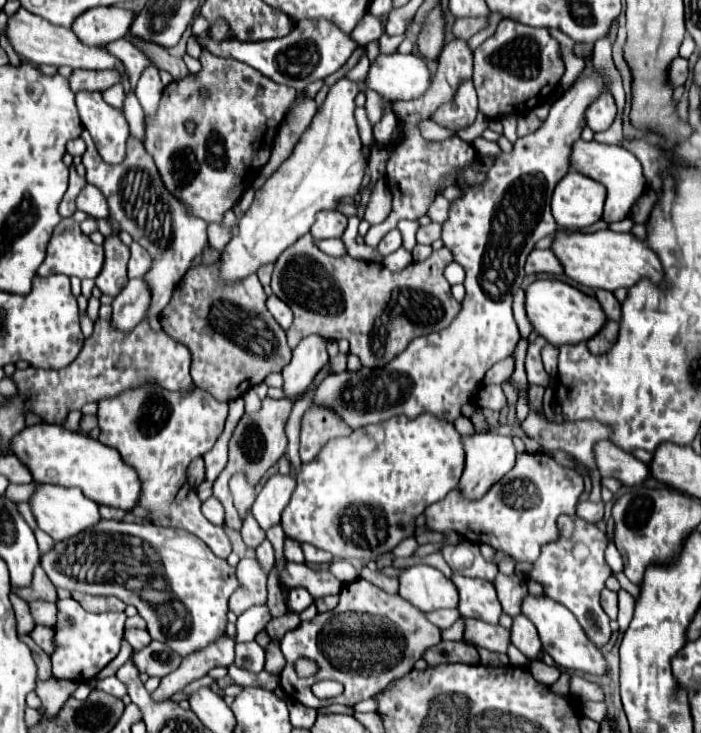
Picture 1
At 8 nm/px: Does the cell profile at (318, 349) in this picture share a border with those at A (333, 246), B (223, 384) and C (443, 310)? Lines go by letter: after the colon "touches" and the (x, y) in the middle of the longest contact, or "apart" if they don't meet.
A: apart
B: touches (288, 362)
C: touches (310, 334)

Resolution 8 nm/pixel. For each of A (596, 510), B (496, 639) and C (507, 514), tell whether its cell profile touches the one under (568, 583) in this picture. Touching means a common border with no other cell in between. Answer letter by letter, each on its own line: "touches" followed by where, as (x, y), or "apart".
A: touches (585, 519)
B: apart
C: touches (556, 535)

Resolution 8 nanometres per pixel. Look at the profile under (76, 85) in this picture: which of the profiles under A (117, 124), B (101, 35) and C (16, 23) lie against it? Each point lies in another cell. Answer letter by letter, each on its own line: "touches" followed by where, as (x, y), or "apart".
A: touches (89, 91)
B: apart
C: touches (100, 71)

